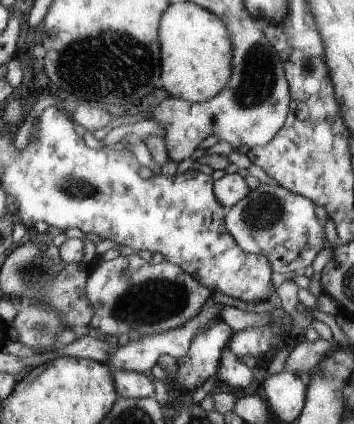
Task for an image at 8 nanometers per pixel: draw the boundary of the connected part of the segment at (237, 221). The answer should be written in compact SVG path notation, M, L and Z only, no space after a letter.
M276 182L259 183L255 190L251 189L245 198L230 207L226 225L244 251L265 255L278 274L286 275L295 270L302 273L326 248L325 230L315 214L315 205L309 198L295 194Z

